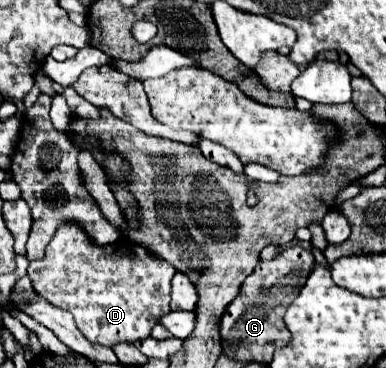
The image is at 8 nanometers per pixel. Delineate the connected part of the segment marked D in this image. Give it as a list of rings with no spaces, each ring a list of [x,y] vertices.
[[[64,221],[48,243],[44,259],[30,261],[28,265],[28,277],[32,279],[34,291],[48,303],[70,311],[82,335],[104,347],[114,347],[118,341],[136,343],[150,335],[156,321],[170,311],[170,279],[174,273],[176,271],[170,267],[170,263],[156,259],[156,255],[130,239],[122,237],[112,245],[94,245],[90,237],[86,237],[86,231],[74,221]]]

